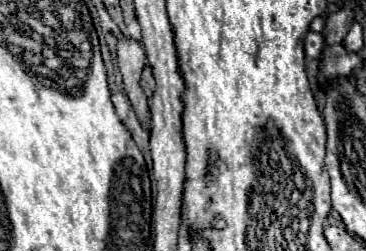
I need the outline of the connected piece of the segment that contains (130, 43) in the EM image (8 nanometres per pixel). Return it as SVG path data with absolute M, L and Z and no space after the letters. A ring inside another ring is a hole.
M127 40L125 44L117 46L117 56L119 56L119 70L123 76L123 86L125 94L133 104L133 110L137 114L137 120L141 126L151 132L151 112L147 106L147 96L141 90L141 70L145 66L145 50L141 42L137 40Z

